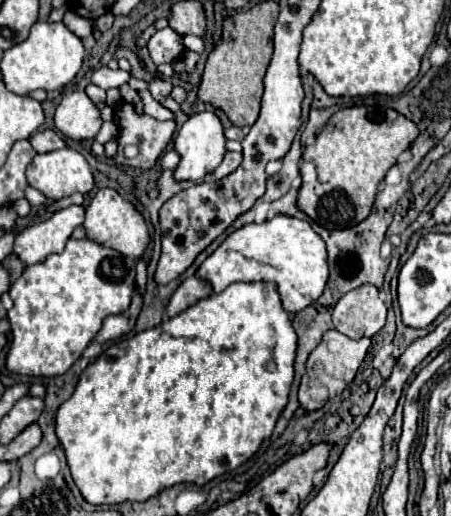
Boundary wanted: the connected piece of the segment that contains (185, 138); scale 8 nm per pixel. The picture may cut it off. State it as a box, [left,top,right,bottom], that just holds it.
[175,110,227,180]

